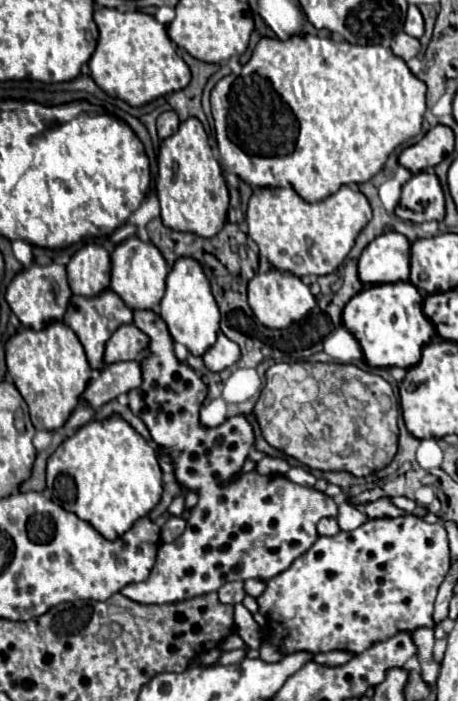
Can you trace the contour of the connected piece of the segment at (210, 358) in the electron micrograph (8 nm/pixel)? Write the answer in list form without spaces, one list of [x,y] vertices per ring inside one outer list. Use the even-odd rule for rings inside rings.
[[[219,332],[215,346],[211,350],[207,350],[207,354],[203,356],[203,362],[211,372],[221,372],[221,370],[233,366],[239,358],[241,358],[239,346],[235,342],[231,342],[223,332]]]

